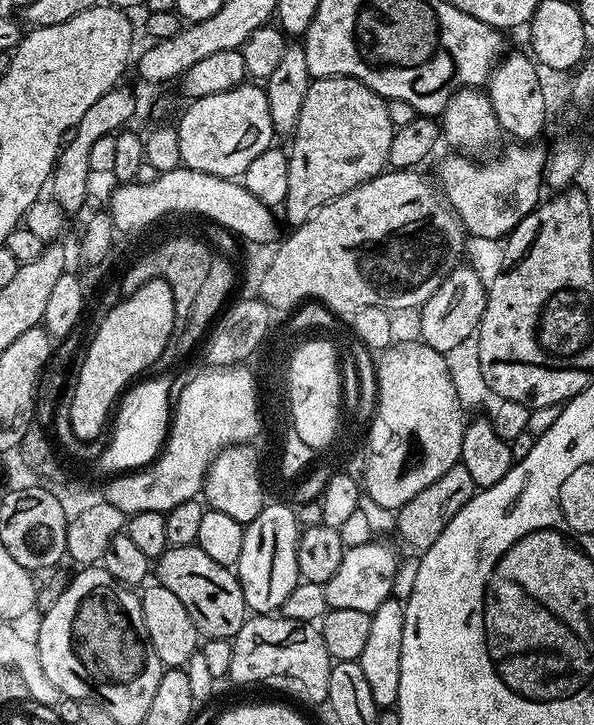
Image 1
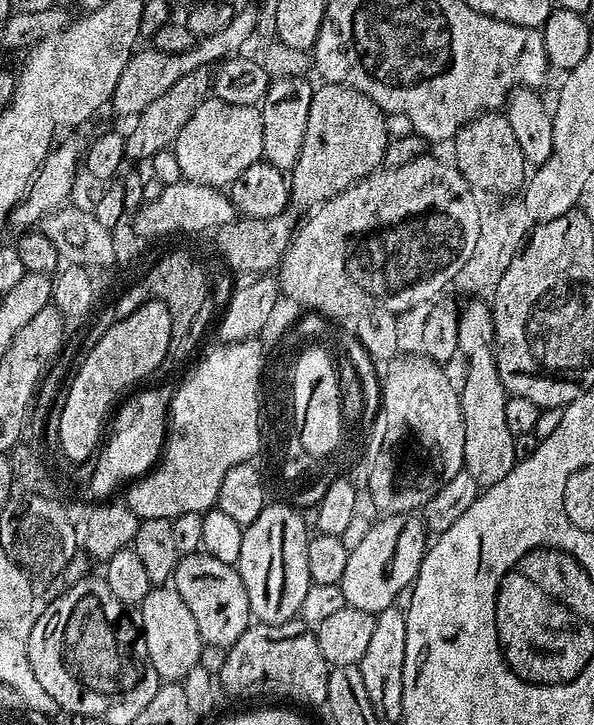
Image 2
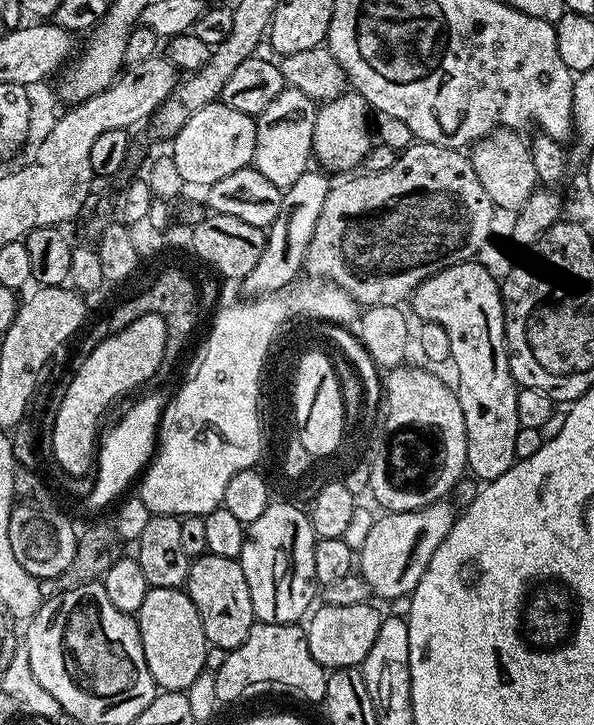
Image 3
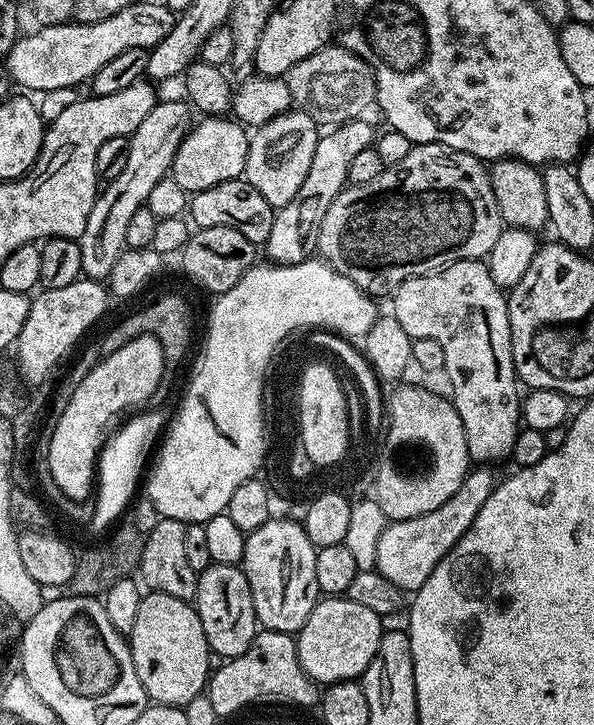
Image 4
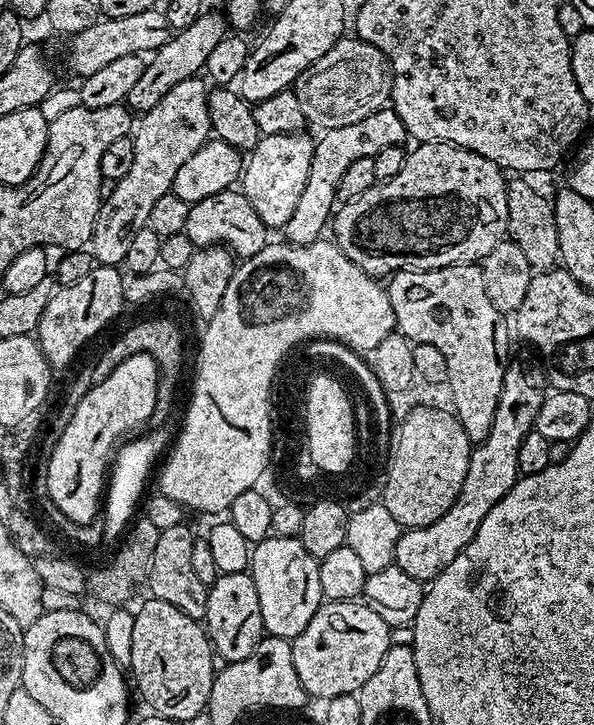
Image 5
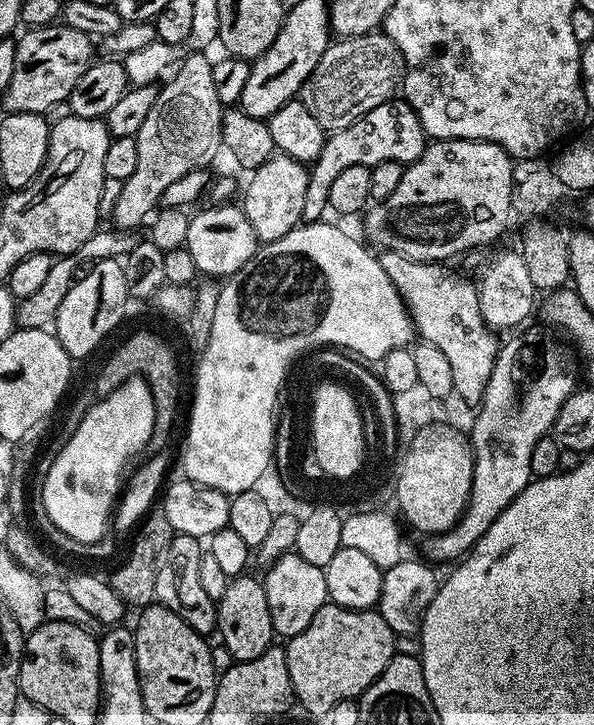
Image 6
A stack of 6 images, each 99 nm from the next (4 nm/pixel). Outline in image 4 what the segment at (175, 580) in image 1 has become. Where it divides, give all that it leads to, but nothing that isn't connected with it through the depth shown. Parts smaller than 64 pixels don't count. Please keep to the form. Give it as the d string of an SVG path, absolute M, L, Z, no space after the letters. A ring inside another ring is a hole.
M209 564L208 569L196 577L194 607L202 622L209 649L231 658L242 654L252 645L252 639L258 631L258 621L254 598L250 594L250 582L246 582L243 567L234 564Z

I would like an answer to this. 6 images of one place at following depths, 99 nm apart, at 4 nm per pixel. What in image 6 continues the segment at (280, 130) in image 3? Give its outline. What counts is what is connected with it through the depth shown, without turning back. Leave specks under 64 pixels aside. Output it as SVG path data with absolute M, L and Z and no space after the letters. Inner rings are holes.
M273 154L248 176L248 189L242 195L246 218L254 228L257 241L269 244L294 230L301 223L306 206L309 169L294 158Z

